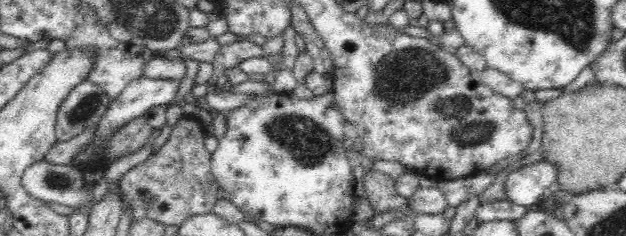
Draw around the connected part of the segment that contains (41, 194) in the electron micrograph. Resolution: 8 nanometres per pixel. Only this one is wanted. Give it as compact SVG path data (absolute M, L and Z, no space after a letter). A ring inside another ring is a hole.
M41 159L25 169L22 186L36 200L69 207L91 205L92 194L85 190L84 173L77 166L53 165Z

